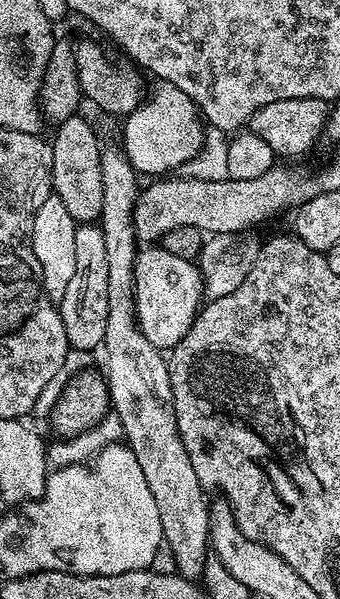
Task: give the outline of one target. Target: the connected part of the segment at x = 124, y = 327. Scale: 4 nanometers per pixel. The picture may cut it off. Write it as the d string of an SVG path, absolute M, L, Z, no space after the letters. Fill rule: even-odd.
M117 142L101 144L99 161L102 170L102 213L98 221L105 238L110 288L110 313L106 317L102 344L102 374L108 381L110 407L120 419L126 446L132 450L134 457L138 457L138 465L142 465L142 473L146 476L146 485L150 485L150 493L154 493L154 502L158 504L158 513L162 517L164 543L177 559L177 572L185 579L196 581L203 576L210 558L210 499L198 481L198 473L194 473L194 465L190 465L186 445L182 445L182 437L178 433L165 352L150 345L136 323L133 269L138 240L133 211L140 192L140 177Z

